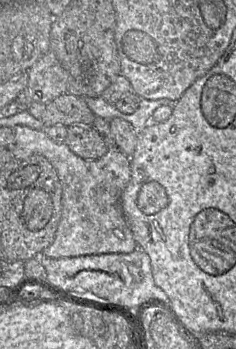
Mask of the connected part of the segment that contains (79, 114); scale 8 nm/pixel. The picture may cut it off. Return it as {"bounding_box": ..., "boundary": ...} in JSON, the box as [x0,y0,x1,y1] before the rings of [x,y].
{"bounding_box":[40,94,95,128],"boundary":[[[64,94],[46,104],[40,120],[46,128],[54,125],[68,127],[74,124],[93,125],[95,117],[83,97]]]}

